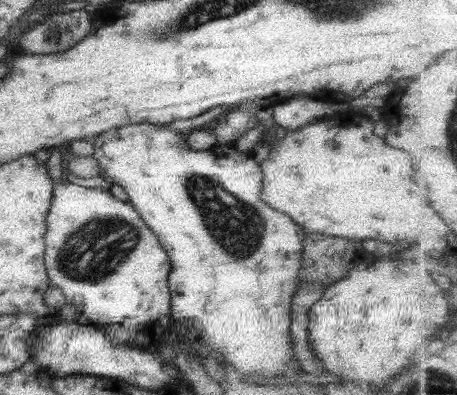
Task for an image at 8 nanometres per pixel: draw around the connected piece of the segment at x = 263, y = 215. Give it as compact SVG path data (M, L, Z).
M139 122L112 128L103 134L93 138L92 146L94 151L92 157L98 162L99 175L109 185L120 186L127 194L128 204L139 213L141 220L147 228L155 234L159 245L167 253L171 270L168 272L167 286L170 294L170 318L180 324L184 332L184 338L193 344L208 344L212 350L218 352L224 362L239 374L255 374L261 372L265 376L279 377L280 374L290 374L288 368L296 361L292 349L292 336L290 335L289 308L291 298L298 289L298 272L302 265L302 246L305 230L297 226L285 213L279 212L268 206L261 198L261 170L252 155L238 151L233 144L227 144L228 149L224 156L217 156L212 148L207 150L191 150L186 147L184 134L171 131L166 124L149 124Z

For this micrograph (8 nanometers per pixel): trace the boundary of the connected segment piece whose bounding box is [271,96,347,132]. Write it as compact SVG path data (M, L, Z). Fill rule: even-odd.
M317 96L307 98L291 98L271 102L272 119L276 128L282 132L285 130L297 130L299 126L305 126L311 122L317 122L319 118L333 116L347 110L347 104L323 104Z

